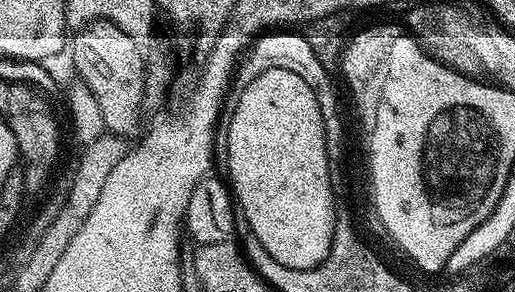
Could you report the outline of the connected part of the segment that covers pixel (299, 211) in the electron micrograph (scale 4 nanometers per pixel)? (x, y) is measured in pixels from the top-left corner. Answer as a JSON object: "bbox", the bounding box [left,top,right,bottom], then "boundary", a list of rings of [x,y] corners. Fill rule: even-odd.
{"bbox":[227,69,338,271],"boundary":[[[267,69],[247,85],[238,97],[237,107],[227,116],[228,175],[230,190],[239,214],[254,233],[257,243],[278,265],[309,271],[323,263],[332,248],[338,203],[334,194],[334,175],[328,171],[327,139],[322,113],[314,91],[288,69]]]}

